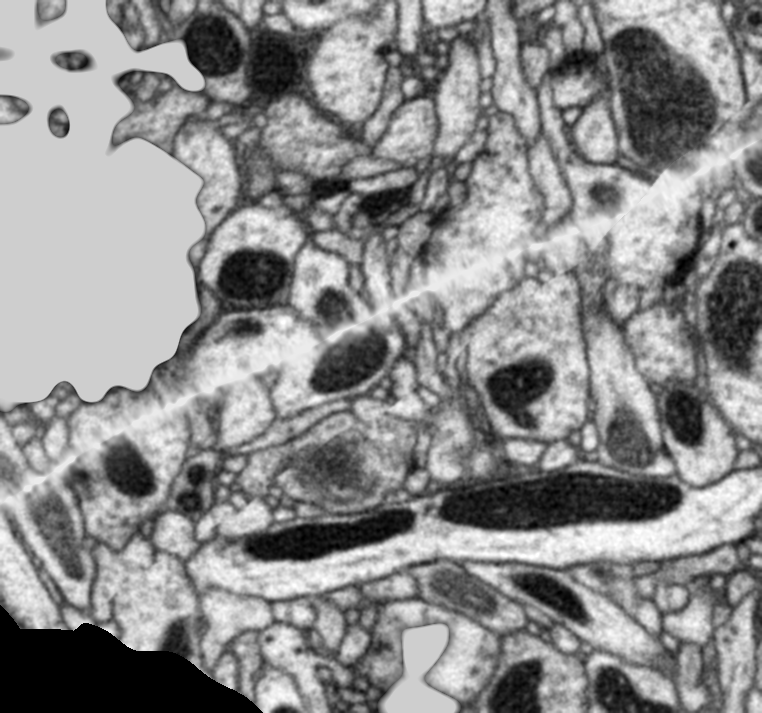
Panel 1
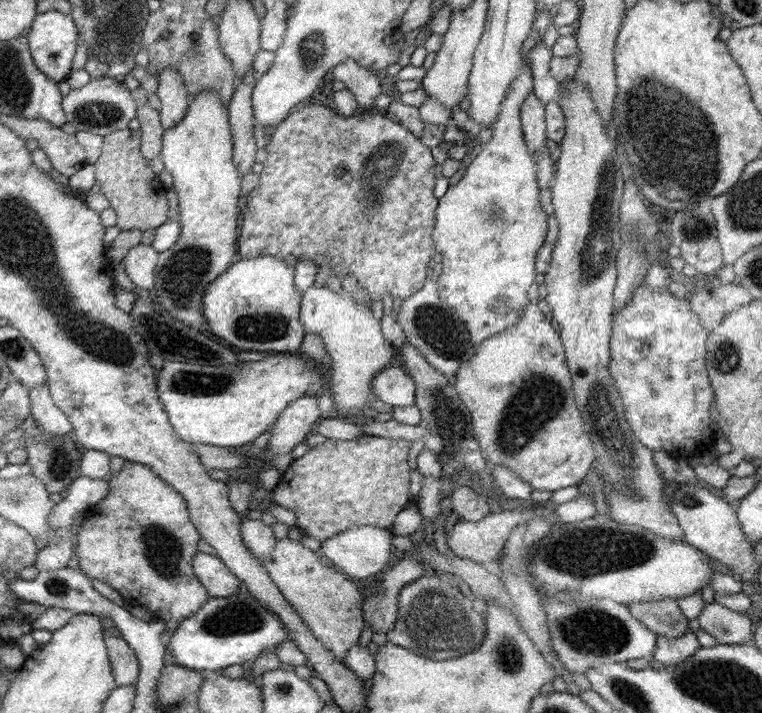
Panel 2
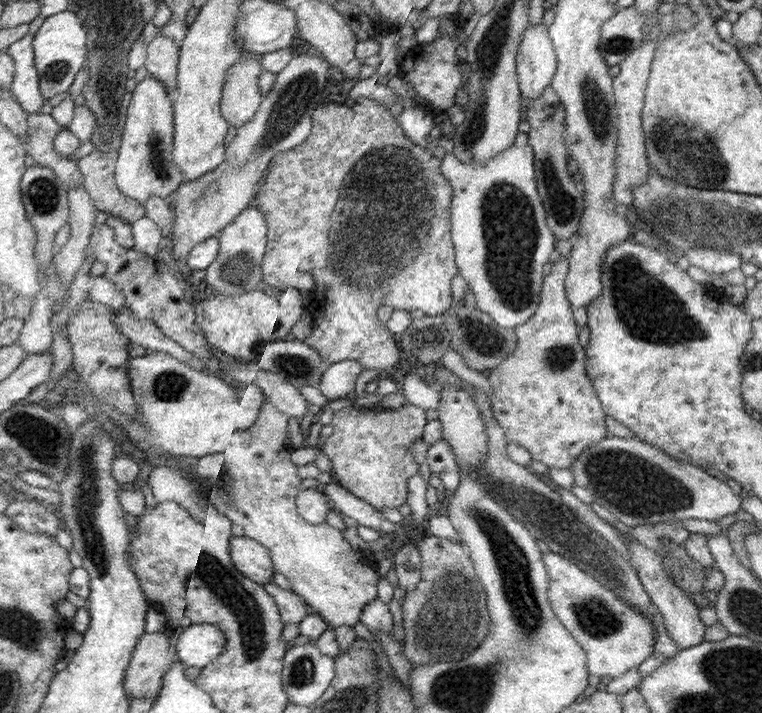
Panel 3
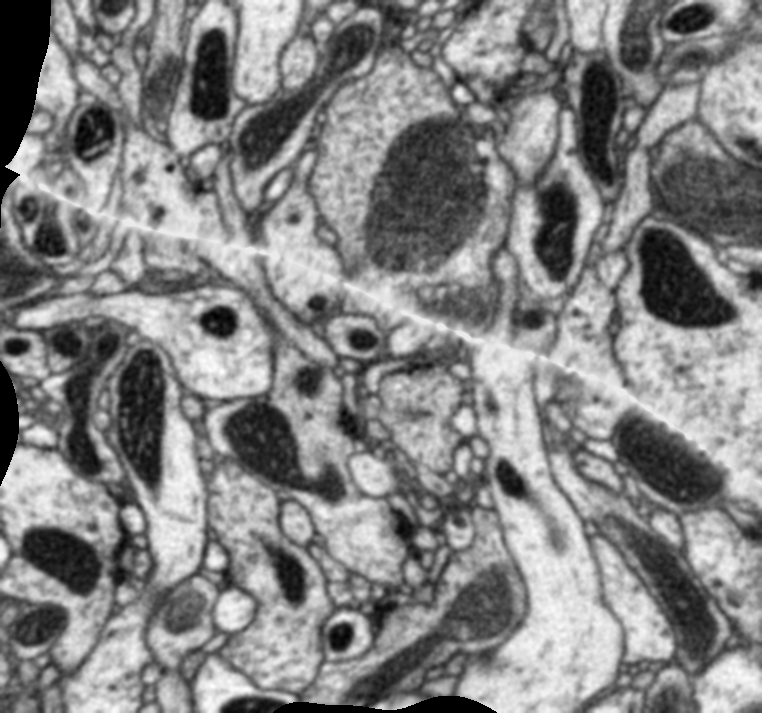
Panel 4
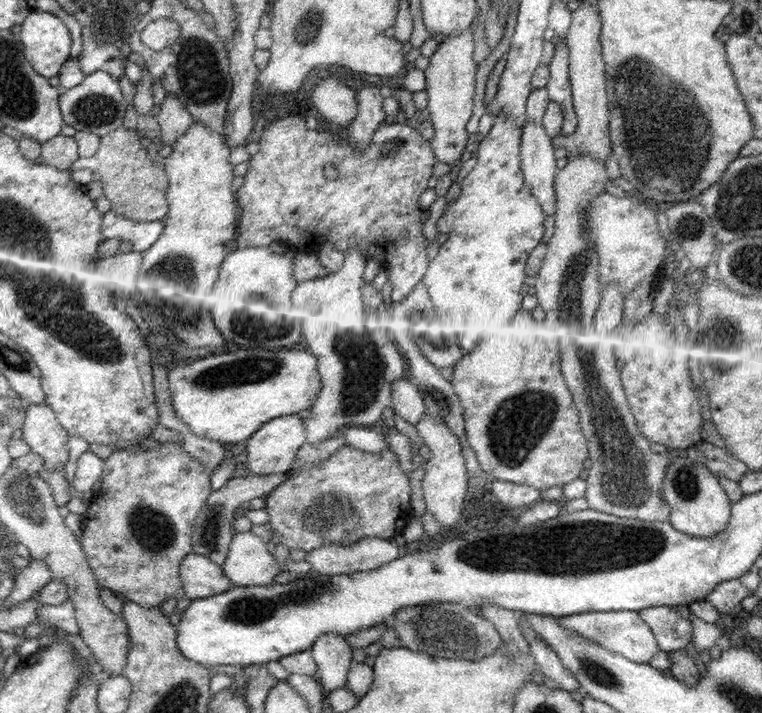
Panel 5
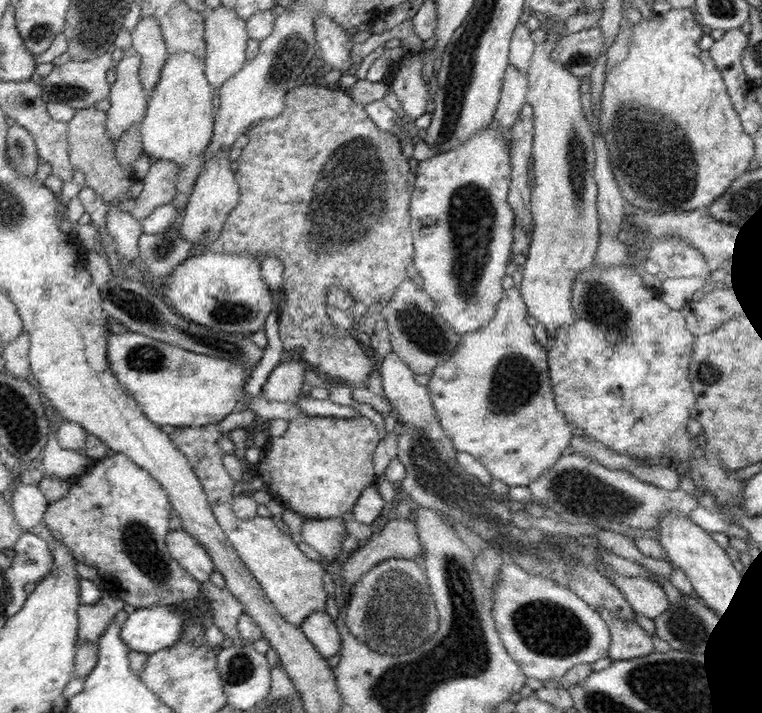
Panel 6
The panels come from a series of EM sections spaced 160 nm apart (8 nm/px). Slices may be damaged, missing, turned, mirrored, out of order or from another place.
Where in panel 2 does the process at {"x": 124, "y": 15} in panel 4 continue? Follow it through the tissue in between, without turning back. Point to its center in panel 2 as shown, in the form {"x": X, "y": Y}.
{"x": 54, "y": 38}

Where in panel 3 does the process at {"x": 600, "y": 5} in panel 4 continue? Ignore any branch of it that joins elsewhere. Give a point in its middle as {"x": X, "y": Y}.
{"x": 536, "y": 59}

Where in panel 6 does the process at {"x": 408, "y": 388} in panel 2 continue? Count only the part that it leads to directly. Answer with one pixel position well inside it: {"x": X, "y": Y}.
{"x": 322, "y": 150}

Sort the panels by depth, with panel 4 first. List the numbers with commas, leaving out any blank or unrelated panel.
4, 3, 6, 2, 5, 1

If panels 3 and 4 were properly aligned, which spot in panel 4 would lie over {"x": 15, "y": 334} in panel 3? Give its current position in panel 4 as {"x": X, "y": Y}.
{"x": 70, "y": 266}

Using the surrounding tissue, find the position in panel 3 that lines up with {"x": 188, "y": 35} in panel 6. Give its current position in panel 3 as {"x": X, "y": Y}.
{"x": 202, "y": 65}

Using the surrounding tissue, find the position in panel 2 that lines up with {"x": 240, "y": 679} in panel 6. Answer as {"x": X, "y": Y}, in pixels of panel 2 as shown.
{"x": 289, "y": 695}

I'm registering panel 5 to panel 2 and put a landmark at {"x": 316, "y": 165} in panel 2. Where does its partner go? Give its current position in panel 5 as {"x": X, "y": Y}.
{"x": 311, "y": 164}

